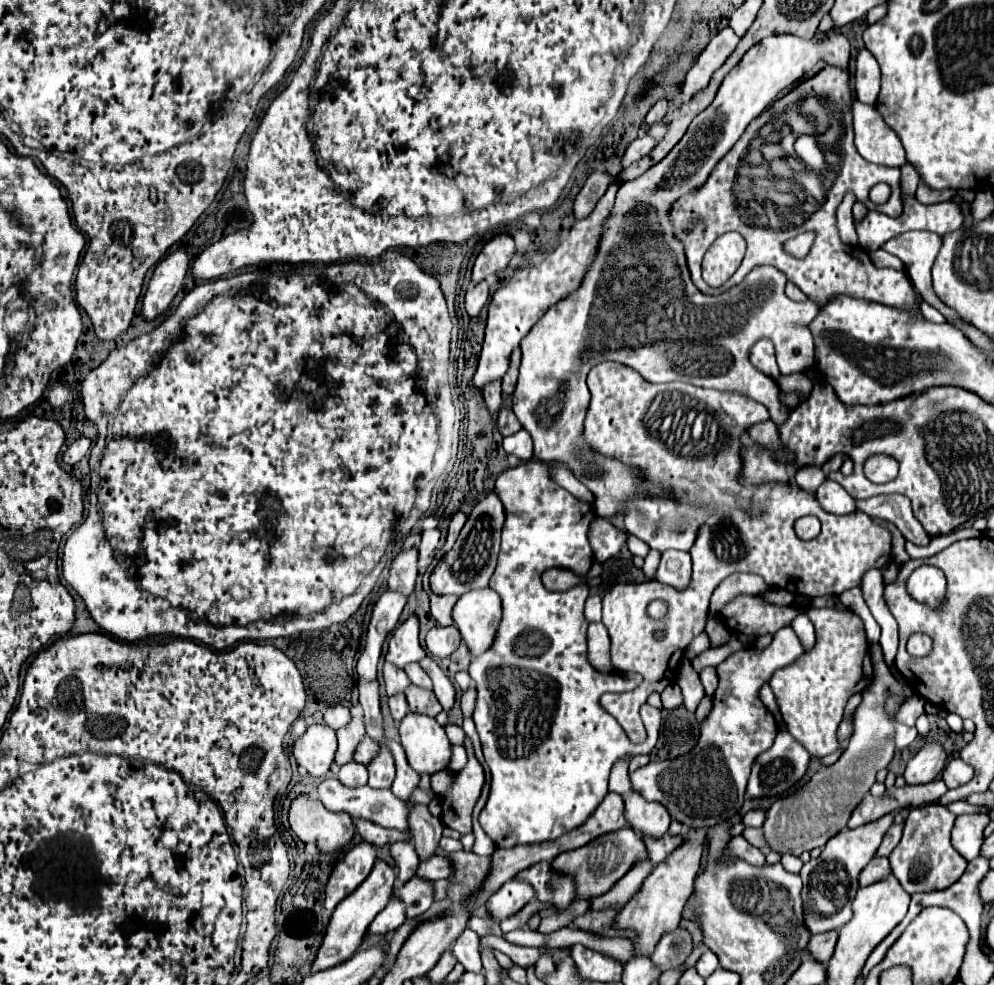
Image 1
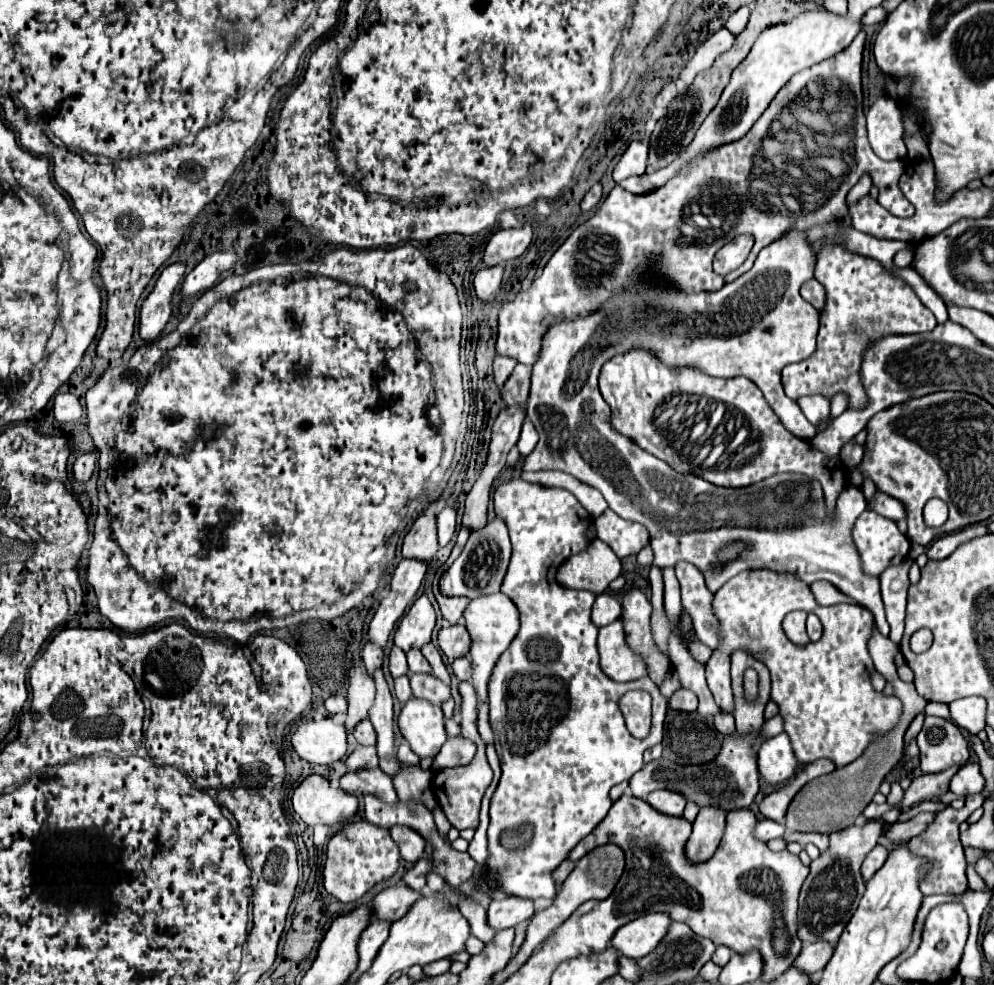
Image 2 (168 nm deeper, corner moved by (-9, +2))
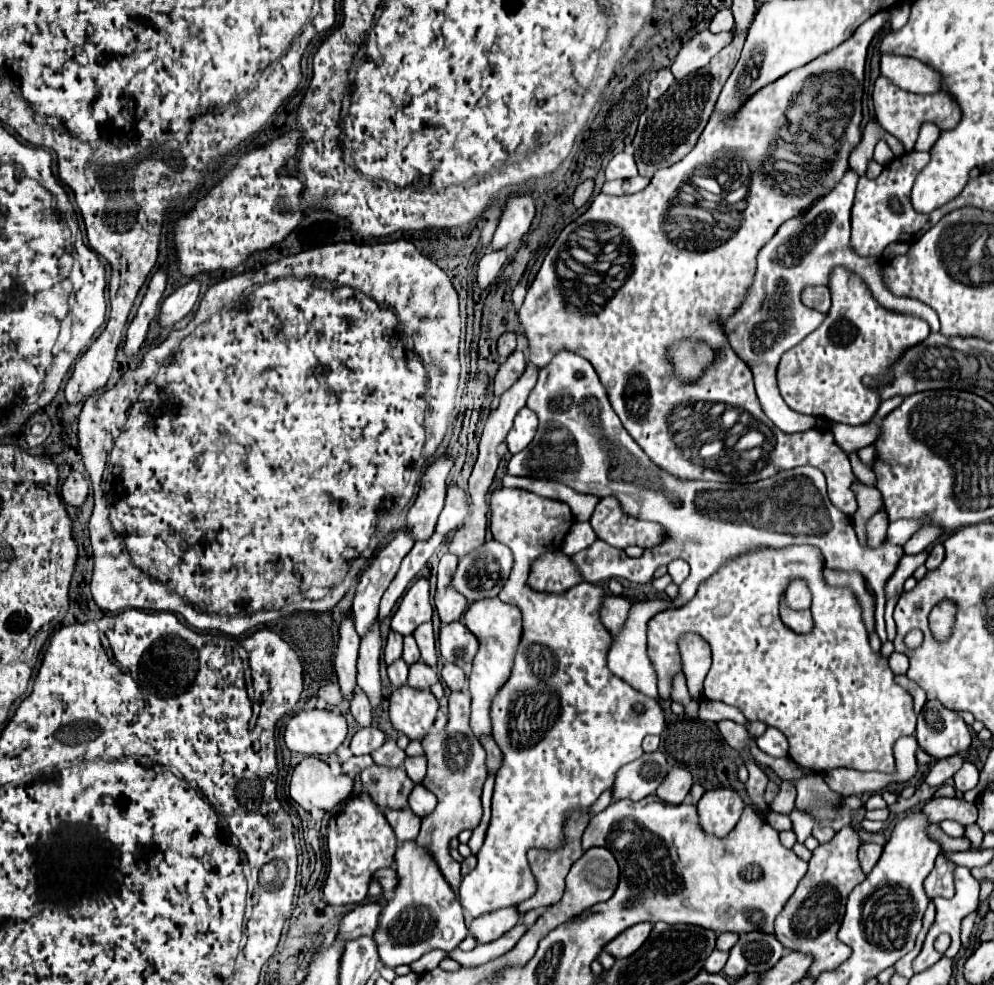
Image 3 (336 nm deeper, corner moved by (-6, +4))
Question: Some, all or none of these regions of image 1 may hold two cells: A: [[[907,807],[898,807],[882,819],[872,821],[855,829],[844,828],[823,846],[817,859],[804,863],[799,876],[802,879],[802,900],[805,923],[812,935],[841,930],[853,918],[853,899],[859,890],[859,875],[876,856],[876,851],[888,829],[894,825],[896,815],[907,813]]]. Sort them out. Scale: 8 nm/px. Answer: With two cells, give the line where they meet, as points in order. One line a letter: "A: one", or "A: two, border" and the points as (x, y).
A: one

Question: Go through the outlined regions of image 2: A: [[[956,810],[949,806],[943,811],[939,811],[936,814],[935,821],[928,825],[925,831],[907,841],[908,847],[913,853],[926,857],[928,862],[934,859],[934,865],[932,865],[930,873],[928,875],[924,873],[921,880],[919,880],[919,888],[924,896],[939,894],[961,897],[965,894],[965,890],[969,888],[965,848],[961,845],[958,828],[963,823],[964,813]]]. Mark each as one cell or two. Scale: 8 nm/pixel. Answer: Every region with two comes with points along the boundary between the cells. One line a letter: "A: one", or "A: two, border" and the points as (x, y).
A: one

